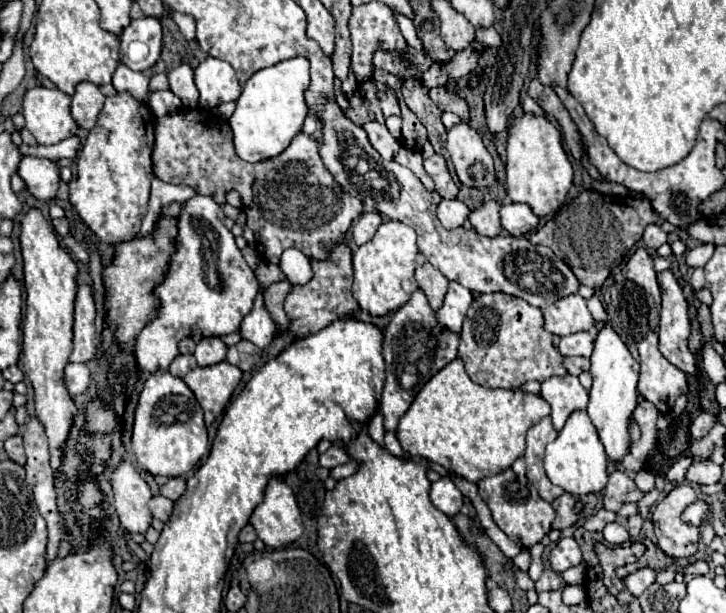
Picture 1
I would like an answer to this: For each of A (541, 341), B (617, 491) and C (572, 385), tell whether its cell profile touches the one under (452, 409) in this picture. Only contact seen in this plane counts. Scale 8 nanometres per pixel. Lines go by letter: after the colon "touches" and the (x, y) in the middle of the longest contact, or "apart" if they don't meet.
A: touches (481, 384)
B: apart
C: touches (547, 403)

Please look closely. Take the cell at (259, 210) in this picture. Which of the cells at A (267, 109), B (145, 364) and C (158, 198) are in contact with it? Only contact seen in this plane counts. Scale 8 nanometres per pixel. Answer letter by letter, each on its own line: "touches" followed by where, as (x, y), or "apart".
A: touches (260, 160)
B: touches (210, 196)
C: touches (176, 184)

